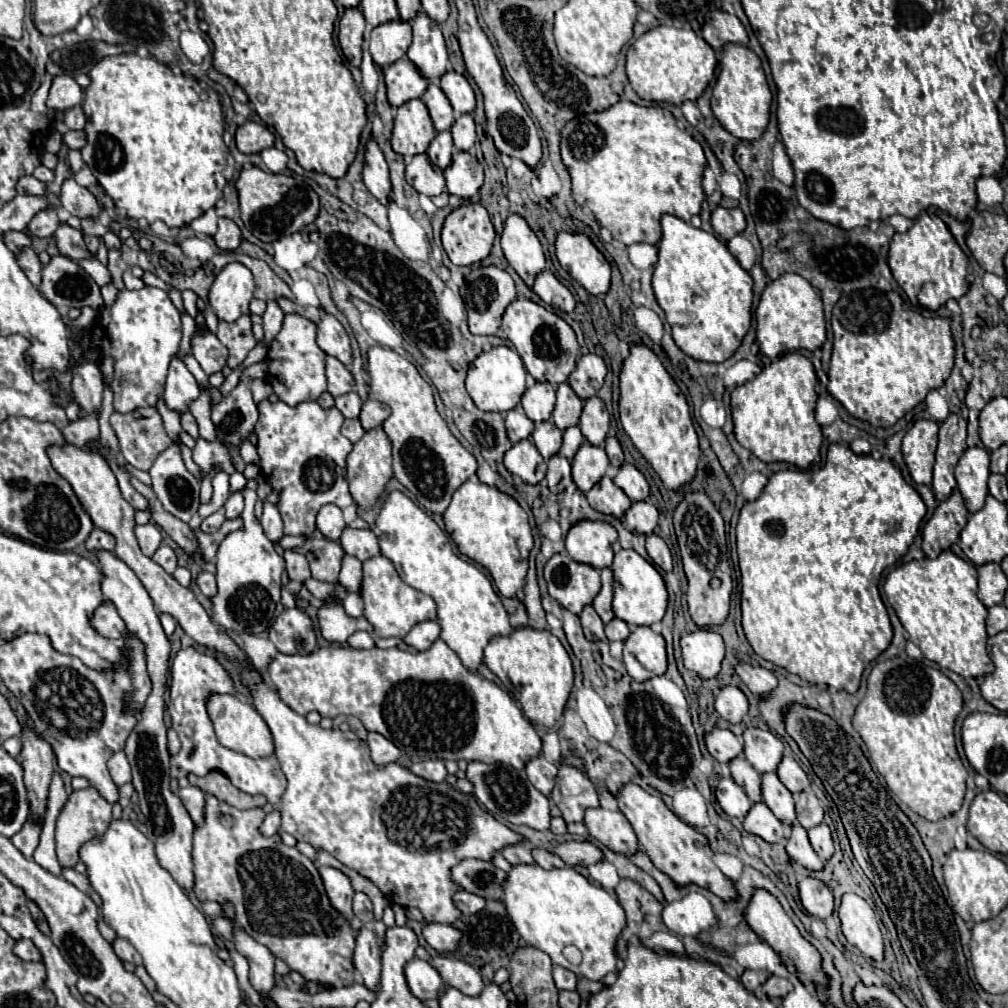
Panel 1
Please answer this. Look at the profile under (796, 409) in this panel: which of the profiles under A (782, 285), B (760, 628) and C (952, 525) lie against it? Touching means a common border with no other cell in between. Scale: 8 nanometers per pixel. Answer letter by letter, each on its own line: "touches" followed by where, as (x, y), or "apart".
A: touches (784, 353)
B: touches (805, 469)
C: apart

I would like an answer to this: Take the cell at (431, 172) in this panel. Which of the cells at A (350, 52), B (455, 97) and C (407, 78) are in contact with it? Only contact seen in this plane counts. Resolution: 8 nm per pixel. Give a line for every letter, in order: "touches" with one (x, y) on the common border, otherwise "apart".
A: apart
B: apart
C: apart

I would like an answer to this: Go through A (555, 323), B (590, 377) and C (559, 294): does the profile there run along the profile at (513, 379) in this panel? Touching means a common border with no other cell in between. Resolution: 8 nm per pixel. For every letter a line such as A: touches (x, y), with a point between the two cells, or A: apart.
A: touches (521, 359)
B: apart
C: apart

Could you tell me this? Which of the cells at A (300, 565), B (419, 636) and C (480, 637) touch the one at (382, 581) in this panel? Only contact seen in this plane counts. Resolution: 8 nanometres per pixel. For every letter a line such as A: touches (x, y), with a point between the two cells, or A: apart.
A: apart
B: touches (418, 622)
C: touches (411, 586)

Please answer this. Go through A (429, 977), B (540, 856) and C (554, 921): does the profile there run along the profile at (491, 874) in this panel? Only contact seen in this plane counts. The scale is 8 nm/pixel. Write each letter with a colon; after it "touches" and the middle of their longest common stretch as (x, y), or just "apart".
A: apart
B: apart
C: touches (502, 885)

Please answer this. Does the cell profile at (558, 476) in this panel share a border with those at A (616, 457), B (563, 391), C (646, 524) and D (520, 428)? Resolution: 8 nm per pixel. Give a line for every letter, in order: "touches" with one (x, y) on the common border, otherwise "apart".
A: apart
B: apart
C: apart
D: apart

